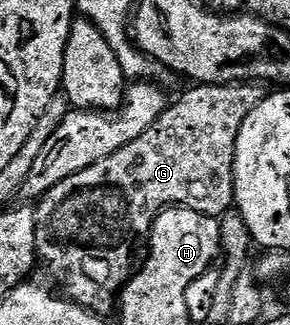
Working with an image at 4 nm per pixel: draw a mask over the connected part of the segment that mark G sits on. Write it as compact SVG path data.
M237 83L229 87L208 87L206 85L195 85L190 88L179 100L172 102L167 110L161 113L161 117L137 141L129 141L125 149L117 149L104 160L97 161L95 165L74 173L71 177L66 177L57 185L53 185L43 197L38 200L35 210L36 237L35 253L40 264L47 266L51 270L51 275L64 287L66 298L70 302L80 305L92 305L91 303L111 303L116 302L117 296L111 292L111 235L139 235L146 240L151 233L151 227L155 224L155 217L161 211L166 211L173 207L188 207L191 211L196 211L202 215L212 217L222 217L232 210L234 198L234 184L231 181L231 166L235 163L235 142L237 133L241 129L243 119L253 113L253 109L265 98L265 91L262 86L253 83Z

